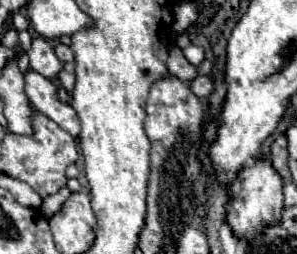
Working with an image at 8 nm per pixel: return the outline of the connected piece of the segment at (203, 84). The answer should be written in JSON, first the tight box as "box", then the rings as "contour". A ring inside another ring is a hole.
{"box":[191,76,213,96],"contour":[[[199,76],[191,82],[191,88],[197,96],[209,96],[213,92],[213,80],[209,76]]]}

